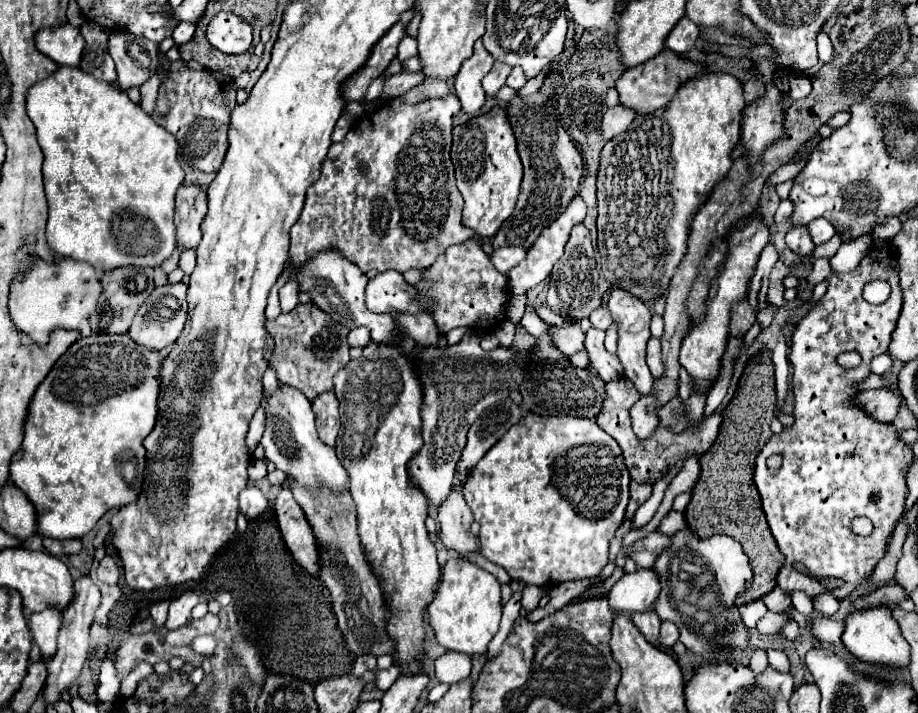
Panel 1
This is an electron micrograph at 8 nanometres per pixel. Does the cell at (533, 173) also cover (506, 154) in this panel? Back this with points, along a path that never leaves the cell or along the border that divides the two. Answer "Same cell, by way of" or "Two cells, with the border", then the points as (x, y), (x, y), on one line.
Two cells, with the border (490, 240), (496, 236), (502, 223), (514, 212), (523, 179), (523, 165), (517, 150), (517, 139), (508, 114), (505, 112), (504, 105)

